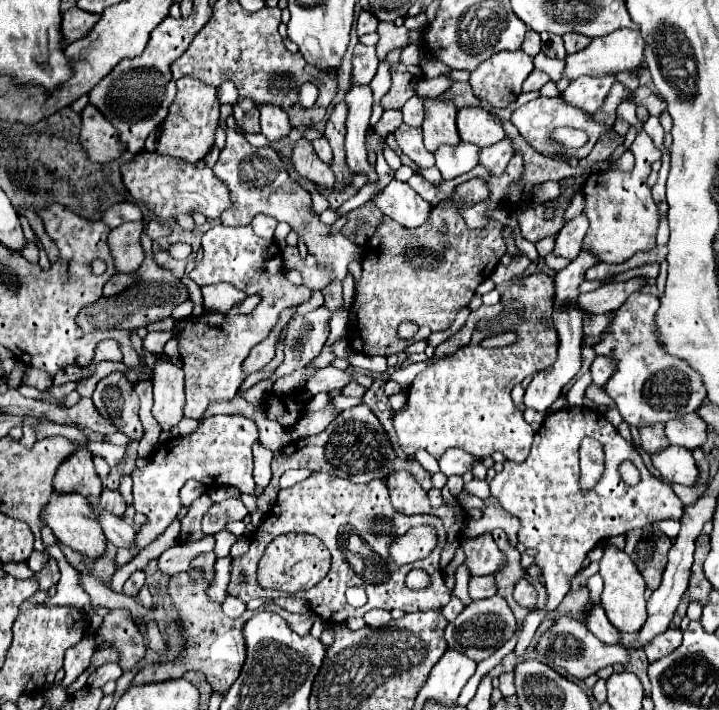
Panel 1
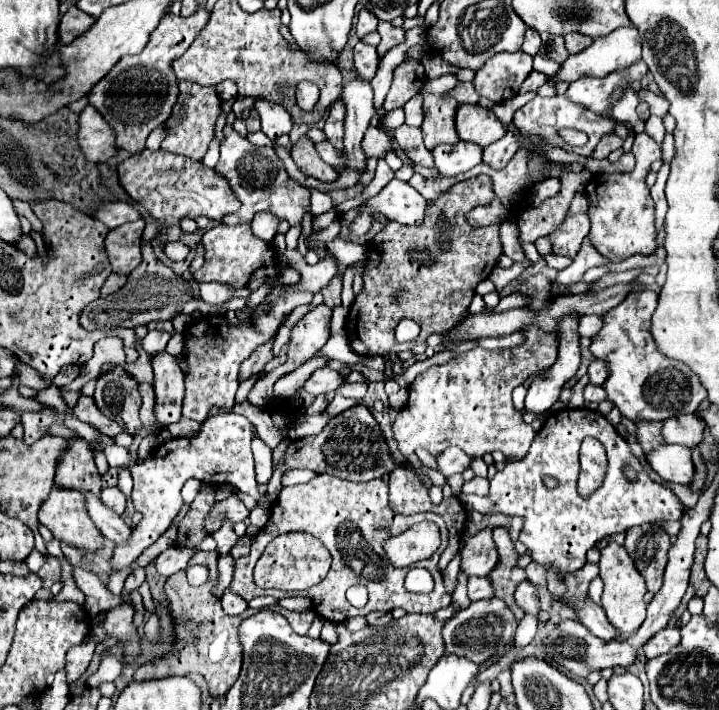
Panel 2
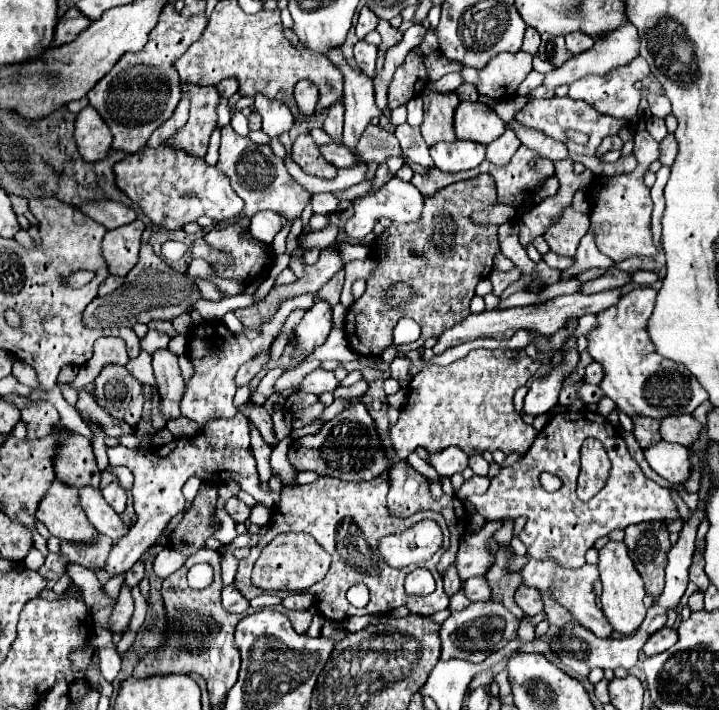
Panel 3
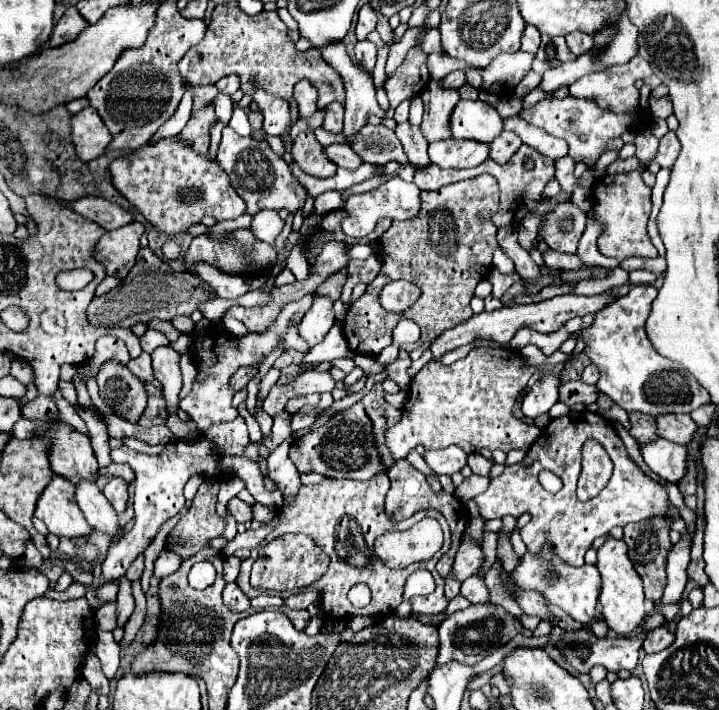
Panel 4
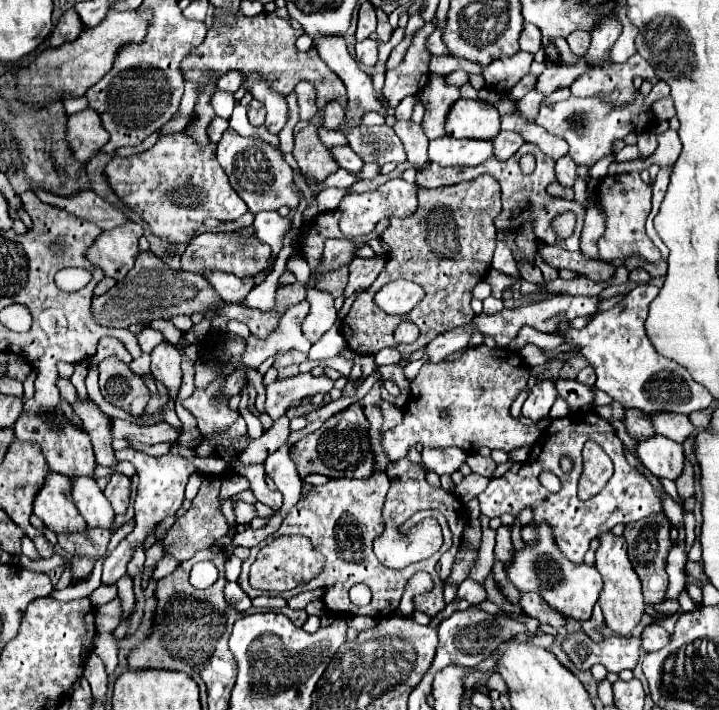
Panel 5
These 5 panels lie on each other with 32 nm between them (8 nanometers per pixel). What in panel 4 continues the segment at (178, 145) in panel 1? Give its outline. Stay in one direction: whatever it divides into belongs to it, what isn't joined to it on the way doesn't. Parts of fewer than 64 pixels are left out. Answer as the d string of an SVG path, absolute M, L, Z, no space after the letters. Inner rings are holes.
M194 86L194 106L192 118L186 128L180 132L180 138L190 142L200 154L204 154L210 146L210 126L216 120L212 100L218 94L216 86Z

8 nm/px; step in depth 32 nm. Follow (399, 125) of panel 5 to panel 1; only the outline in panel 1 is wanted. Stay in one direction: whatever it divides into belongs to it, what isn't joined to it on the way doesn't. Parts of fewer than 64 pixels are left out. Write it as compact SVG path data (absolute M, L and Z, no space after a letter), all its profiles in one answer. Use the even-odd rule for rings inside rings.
M402 124L396 132L396 142L400 150L418 166L418 168L430 168L434 166L434 156L424 148L422 142L422 128L412 128Z

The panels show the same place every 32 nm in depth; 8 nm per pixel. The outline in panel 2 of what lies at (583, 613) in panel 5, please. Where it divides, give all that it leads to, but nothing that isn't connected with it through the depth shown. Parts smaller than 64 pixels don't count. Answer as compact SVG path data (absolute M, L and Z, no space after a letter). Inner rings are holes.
M530 562L524 572L526 572L526 582L530 582L538 588L548 586L548 566L542 566L538 562ZM586 563L580 570L570 572L568 576L560 572L560 578L566 584L566 594L562 594L562 602L572 606L574 614L578 616L578 622L582 622L592 634L596 634L602 640L614 640L614 626L608 622L604 610L596 606L588 594L590 582L598 575L599 567L594 563Z

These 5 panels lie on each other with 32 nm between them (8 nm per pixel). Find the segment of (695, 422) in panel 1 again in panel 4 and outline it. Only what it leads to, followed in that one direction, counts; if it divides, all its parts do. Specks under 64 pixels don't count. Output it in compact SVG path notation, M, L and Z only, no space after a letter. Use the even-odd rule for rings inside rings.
M662 414L662 418L656 418L656 424L658 436L678 444L686 444L688 440L692 440L692 434L698 428L688 414Z

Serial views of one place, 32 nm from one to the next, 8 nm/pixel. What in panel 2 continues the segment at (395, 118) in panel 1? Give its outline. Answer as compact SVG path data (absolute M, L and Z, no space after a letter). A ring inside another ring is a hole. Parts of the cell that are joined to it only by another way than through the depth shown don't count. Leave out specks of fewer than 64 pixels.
M396 108L396 110L392 110L392 112L386 112L384 124L380 124L380 128L382 128L382 130L384 130L384 128L394 130L394 128L398 128L398 126L402 126L402 124L404 124L404 108Z

